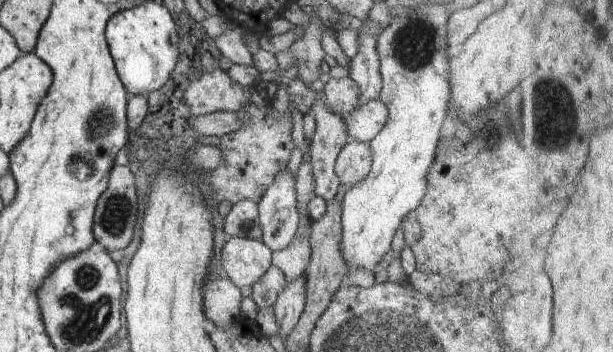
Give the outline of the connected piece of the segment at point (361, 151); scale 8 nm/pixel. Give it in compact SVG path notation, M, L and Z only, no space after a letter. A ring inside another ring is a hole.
M348 139L341 148L335 164L335 174L339 184L348 185L349 190L363 178L367 178L372 166L370 142L357 142Z

